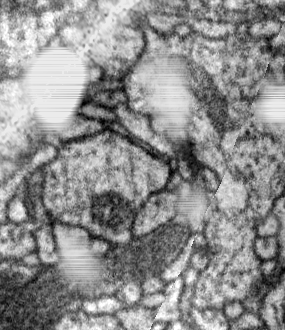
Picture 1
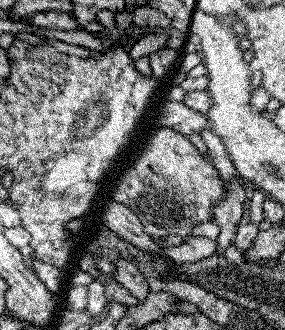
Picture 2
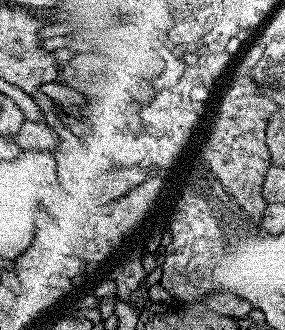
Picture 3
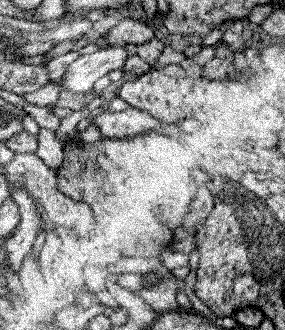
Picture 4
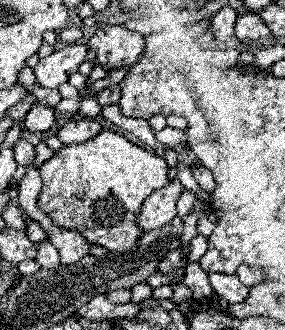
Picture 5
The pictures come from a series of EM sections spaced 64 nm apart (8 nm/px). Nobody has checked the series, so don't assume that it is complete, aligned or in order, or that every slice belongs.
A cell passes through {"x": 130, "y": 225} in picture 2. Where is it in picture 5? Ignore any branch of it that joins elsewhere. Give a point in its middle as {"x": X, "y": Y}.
{"x": 159, "y": 209}

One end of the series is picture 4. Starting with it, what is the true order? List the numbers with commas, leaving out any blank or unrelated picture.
4, 3, 5, 1, 2

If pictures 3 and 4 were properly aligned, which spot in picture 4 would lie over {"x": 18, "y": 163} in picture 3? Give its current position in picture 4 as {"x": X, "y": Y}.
{"x": 9, "y": 162}

